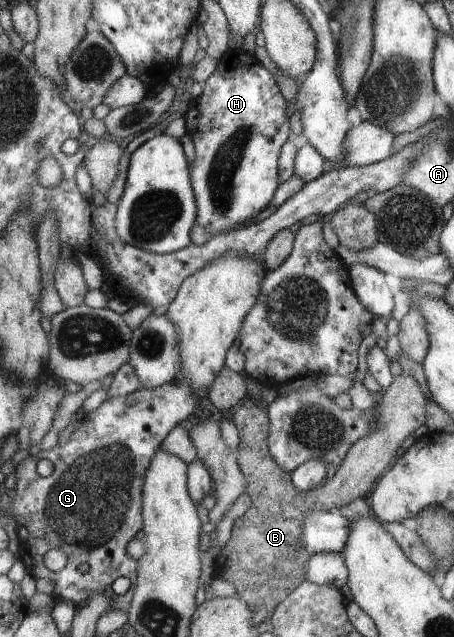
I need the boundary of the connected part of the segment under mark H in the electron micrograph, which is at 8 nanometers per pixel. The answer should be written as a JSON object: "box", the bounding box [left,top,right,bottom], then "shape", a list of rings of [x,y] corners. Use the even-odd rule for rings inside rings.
{"box":[188,48,293,236],"shape":[[[241,48],[229,49],[224,57],[218,59],[217,70],[206,80],[197,106],[193,106],[188,114],[188,122],[193,124],[190,134],[196,151],[191,178],[198,204],[197,223],[205,225],[211,236],[225,232],[235,224],[247,224],[270,206],[280,188],[282,146],[293,136],[287,110],[289,104],[281,94],[281,86],[273,72],[265,68],[255,55]]]}

